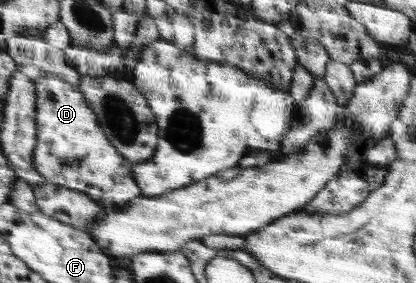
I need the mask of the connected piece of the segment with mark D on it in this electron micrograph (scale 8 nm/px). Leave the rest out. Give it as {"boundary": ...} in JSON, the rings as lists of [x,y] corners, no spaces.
{"boundary":[[[41,77],[34,84],[37,145],[32,160],[35,171],[47,182],[89,195],[111,212],[129,207],[131,202],[143,197],[132,165],[109,143],[79,88],[57,77]]]}

